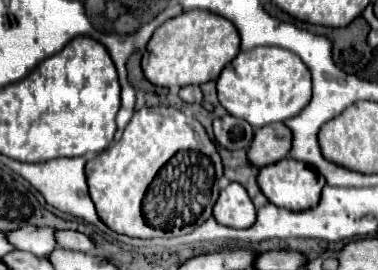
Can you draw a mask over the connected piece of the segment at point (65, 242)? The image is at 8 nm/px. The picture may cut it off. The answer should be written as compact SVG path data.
M58 230L56 246L64 250L80 250L80 252L88 252L94 248L88 236L84 236L82 232L74 232L74 230Z

